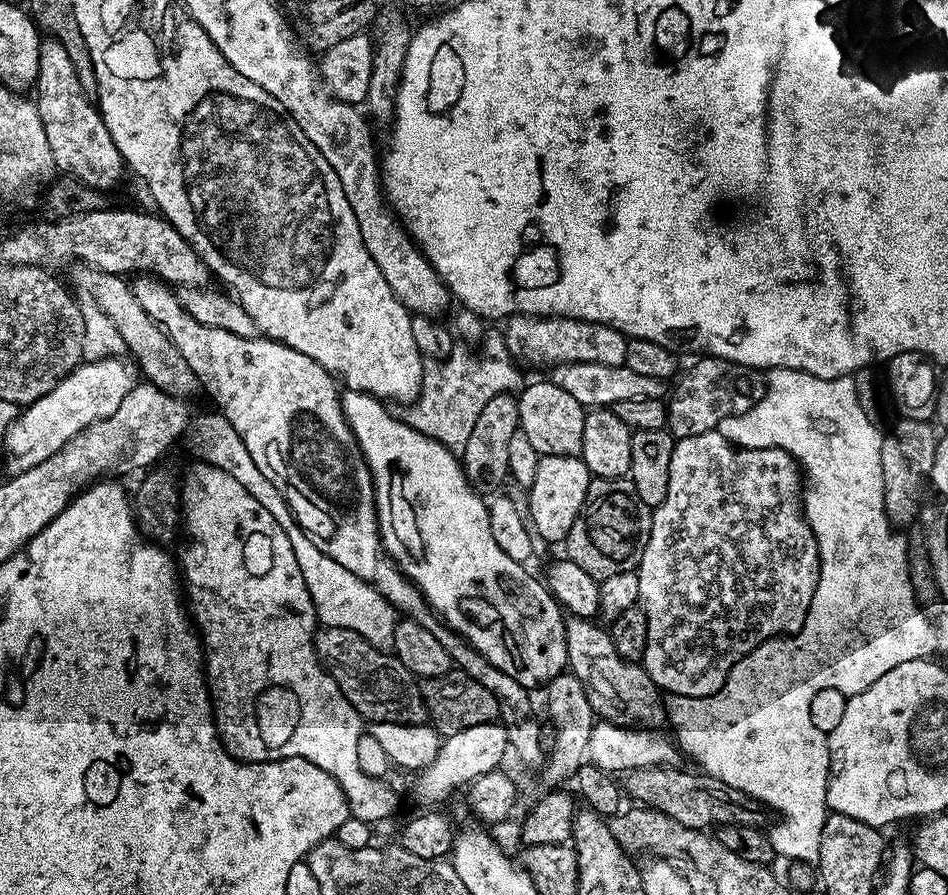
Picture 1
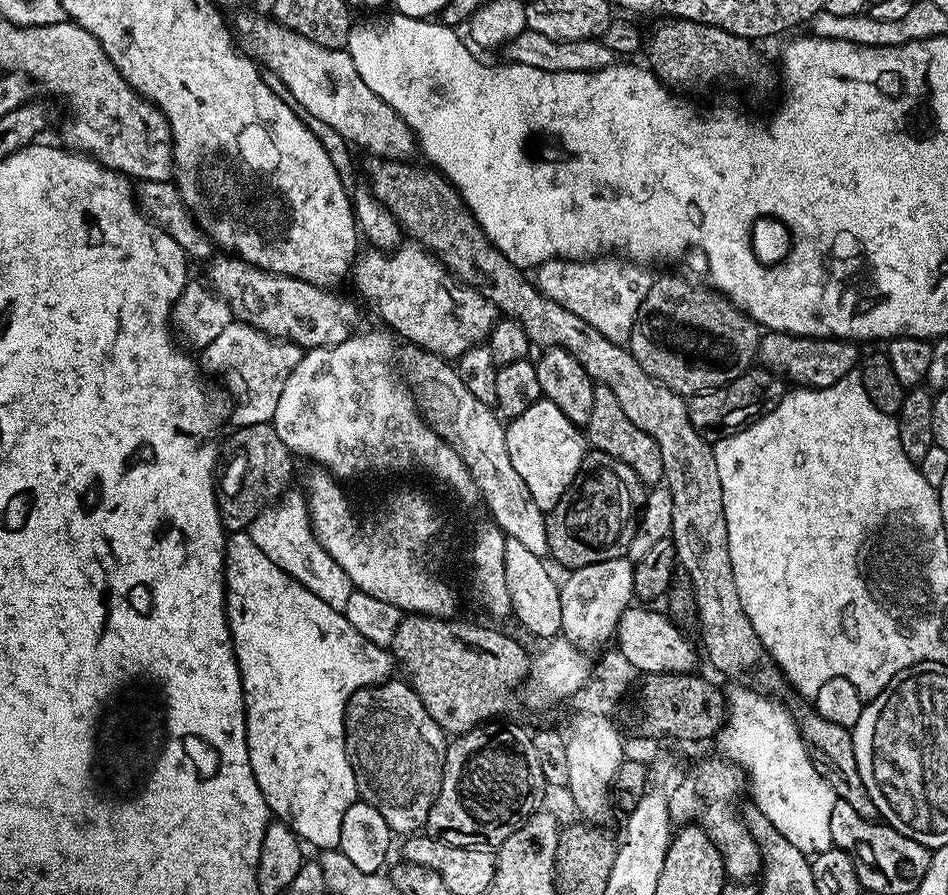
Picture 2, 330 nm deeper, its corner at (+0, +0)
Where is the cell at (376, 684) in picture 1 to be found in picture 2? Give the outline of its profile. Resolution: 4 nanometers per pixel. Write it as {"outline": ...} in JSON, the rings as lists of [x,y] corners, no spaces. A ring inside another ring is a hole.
{"outline":[[[389,678],[383,684],[372,684],[352,692],[344,711],[344,751],[348,753],[356,774],[356,791],[378,814],[382,814],[391,831],[398,834],[416,834],[427,825],[428,815],[440,792],[444,777],[444,755],[448,753],[446,733],[430,718],[426,706],[403,679]]]}

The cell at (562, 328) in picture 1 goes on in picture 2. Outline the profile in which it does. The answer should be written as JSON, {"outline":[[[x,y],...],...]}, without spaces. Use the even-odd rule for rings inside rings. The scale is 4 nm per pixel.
{"outline":[[[627,258],[595,260],[548,260],[534,272],[536,289],[546,298],[558,302],[570,314],[578,314],[582,322],[594,326],[598,334],[610,338],[612,344],[627,345],[638,310],[654,279],[647,267]]]}

